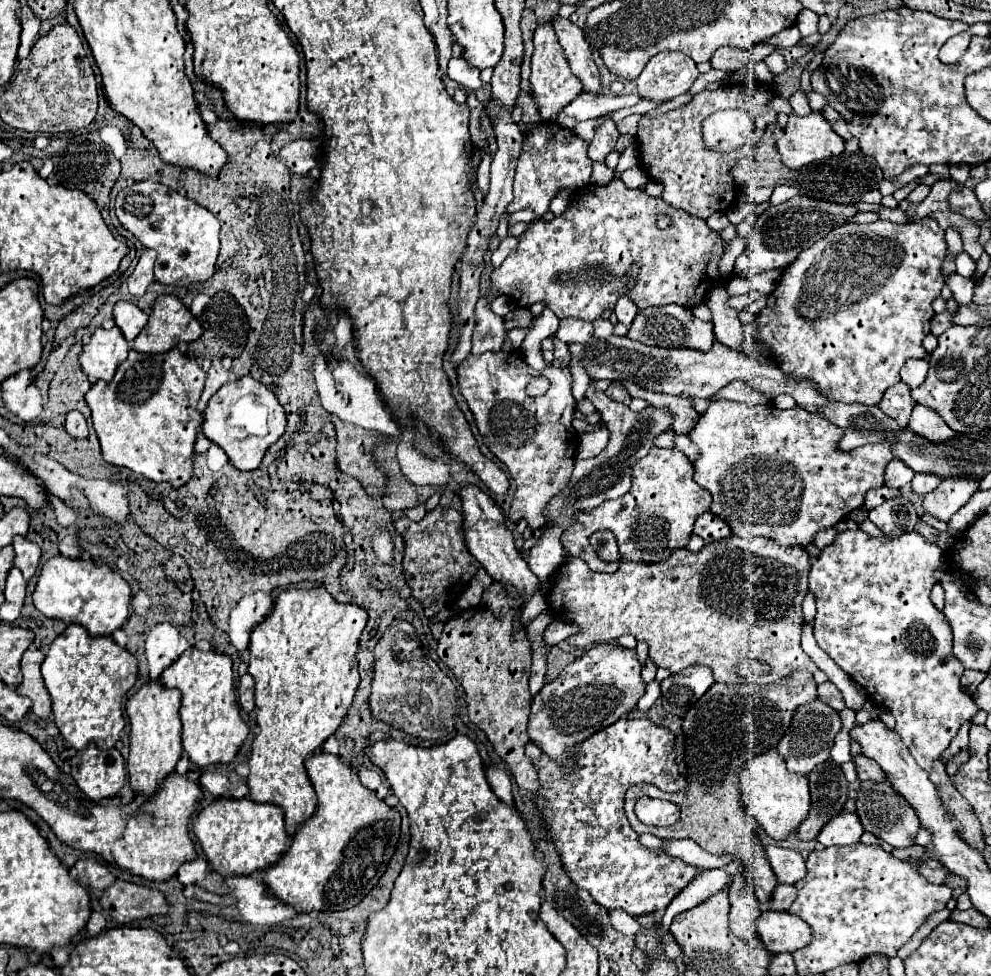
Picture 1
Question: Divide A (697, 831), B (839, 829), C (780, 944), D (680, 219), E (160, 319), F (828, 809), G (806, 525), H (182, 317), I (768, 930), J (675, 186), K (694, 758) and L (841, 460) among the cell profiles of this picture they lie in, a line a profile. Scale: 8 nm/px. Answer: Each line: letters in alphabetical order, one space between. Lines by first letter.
A K
B
C I
D
E H
F
G L
J

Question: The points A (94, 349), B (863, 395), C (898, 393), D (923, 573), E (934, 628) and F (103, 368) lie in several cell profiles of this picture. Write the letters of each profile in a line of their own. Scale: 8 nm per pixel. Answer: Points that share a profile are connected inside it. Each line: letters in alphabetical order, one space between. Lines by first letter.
A F
B
C
D E

